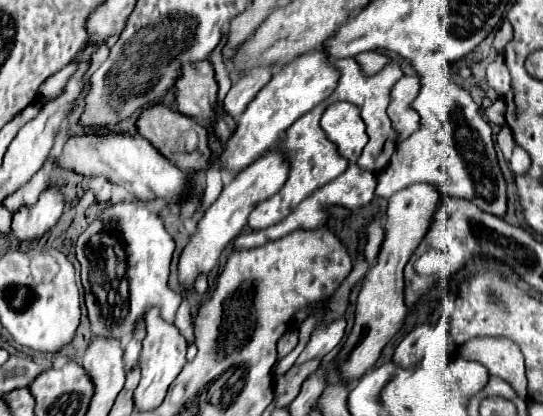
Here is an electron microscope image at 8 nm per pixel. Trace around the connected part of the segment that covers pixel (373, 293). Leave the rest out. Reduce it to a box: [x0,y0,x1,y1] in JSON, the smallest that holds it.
[332,183,440,383]

